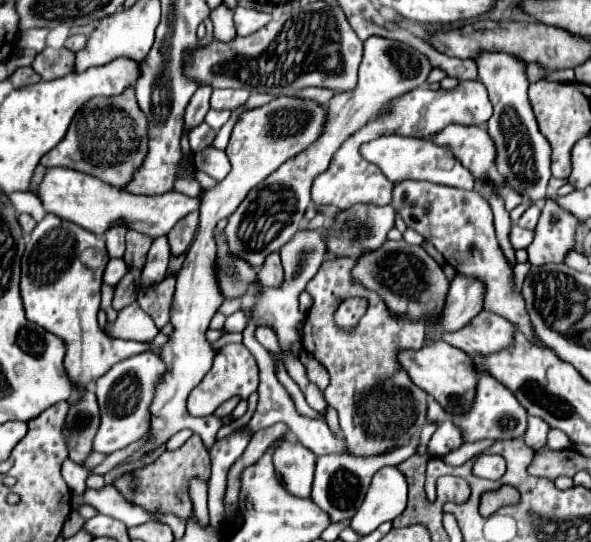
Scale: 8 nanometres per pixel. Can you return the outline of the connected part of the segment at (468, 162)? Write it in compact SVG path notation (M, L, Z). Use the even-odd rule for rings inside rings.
M449 124L439 134L425 138L437 146L447 146L453 156L465 164L475 180L493 178L493 160L495 160L495 148L493 140L489 138L487 130L481 126L463 126L463 124Z

